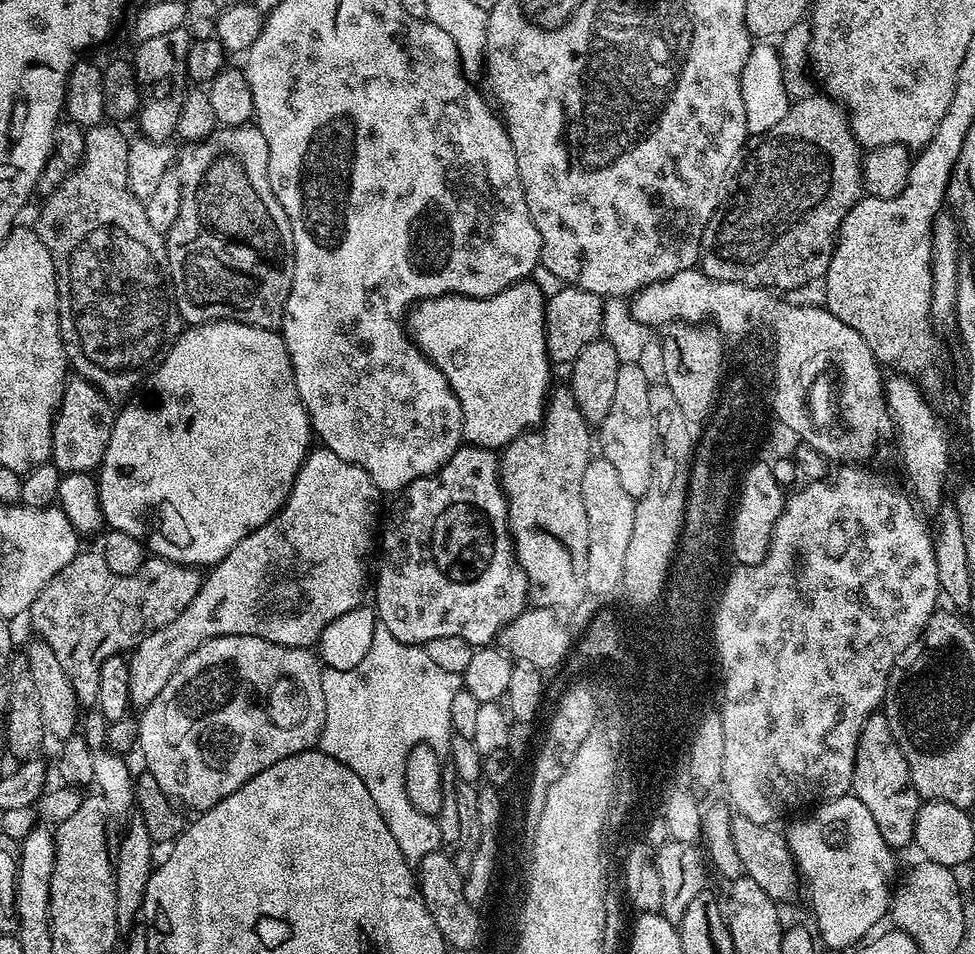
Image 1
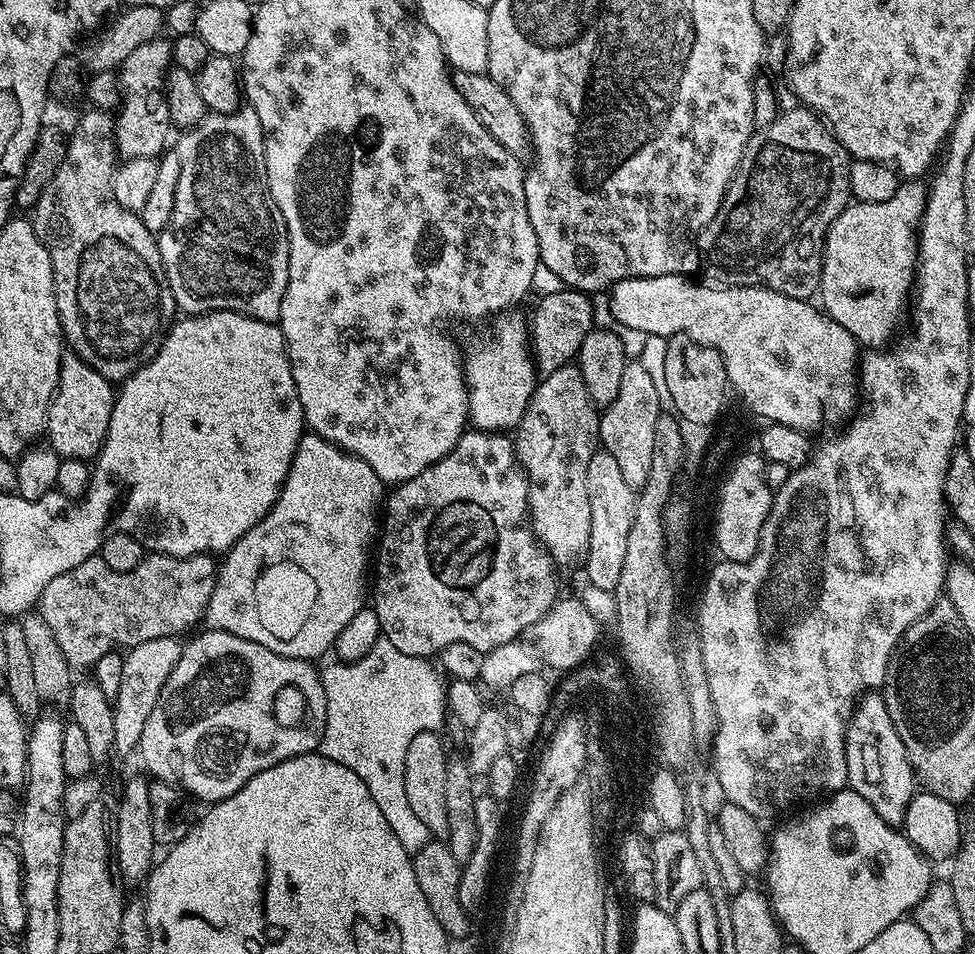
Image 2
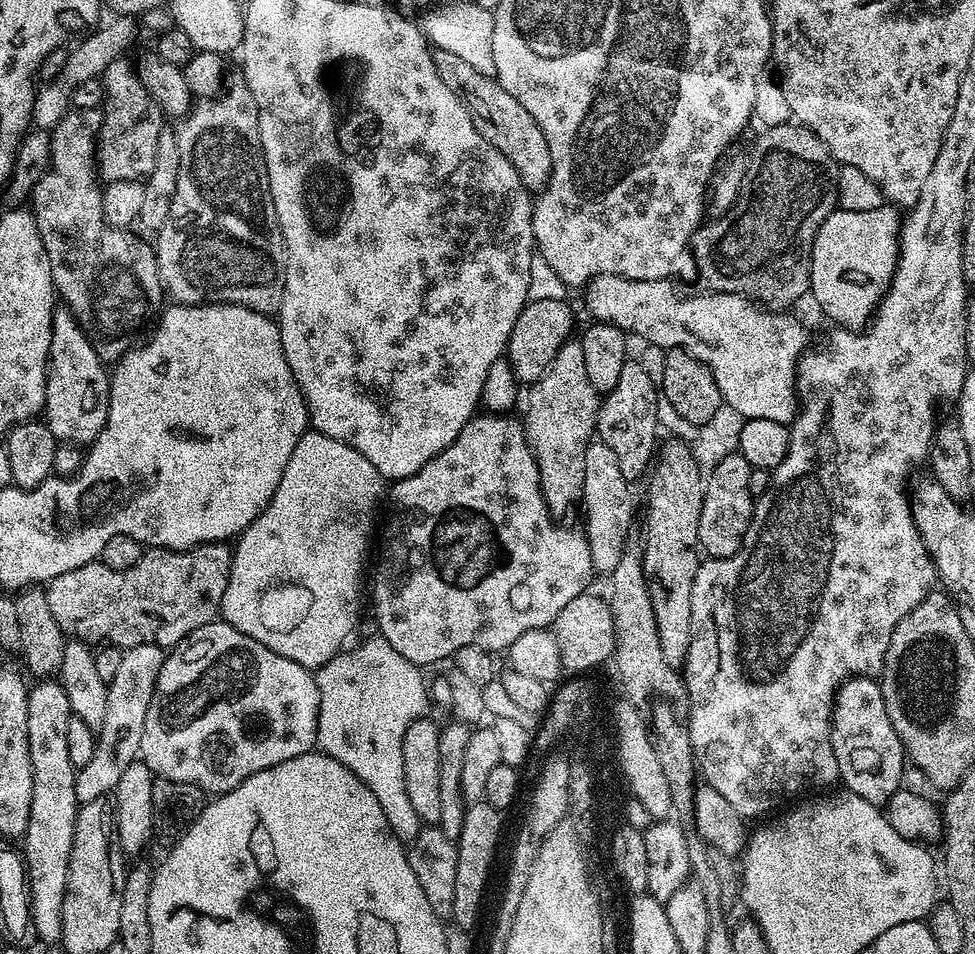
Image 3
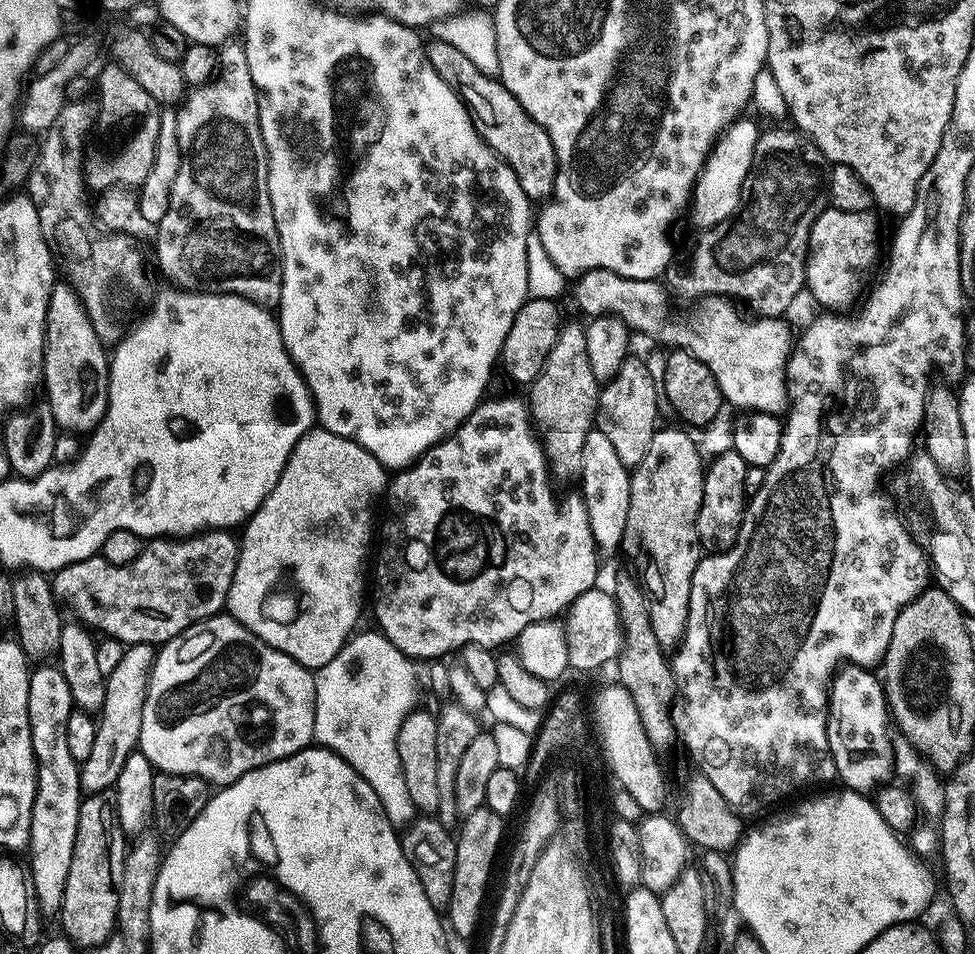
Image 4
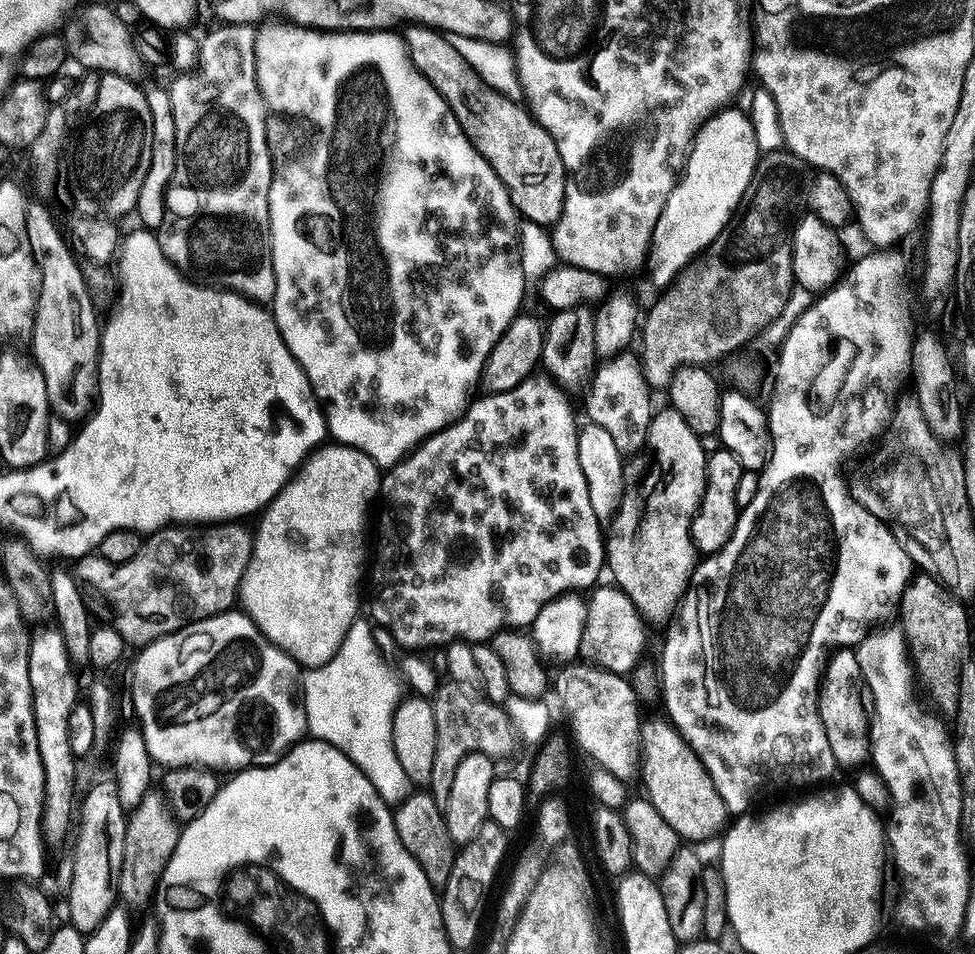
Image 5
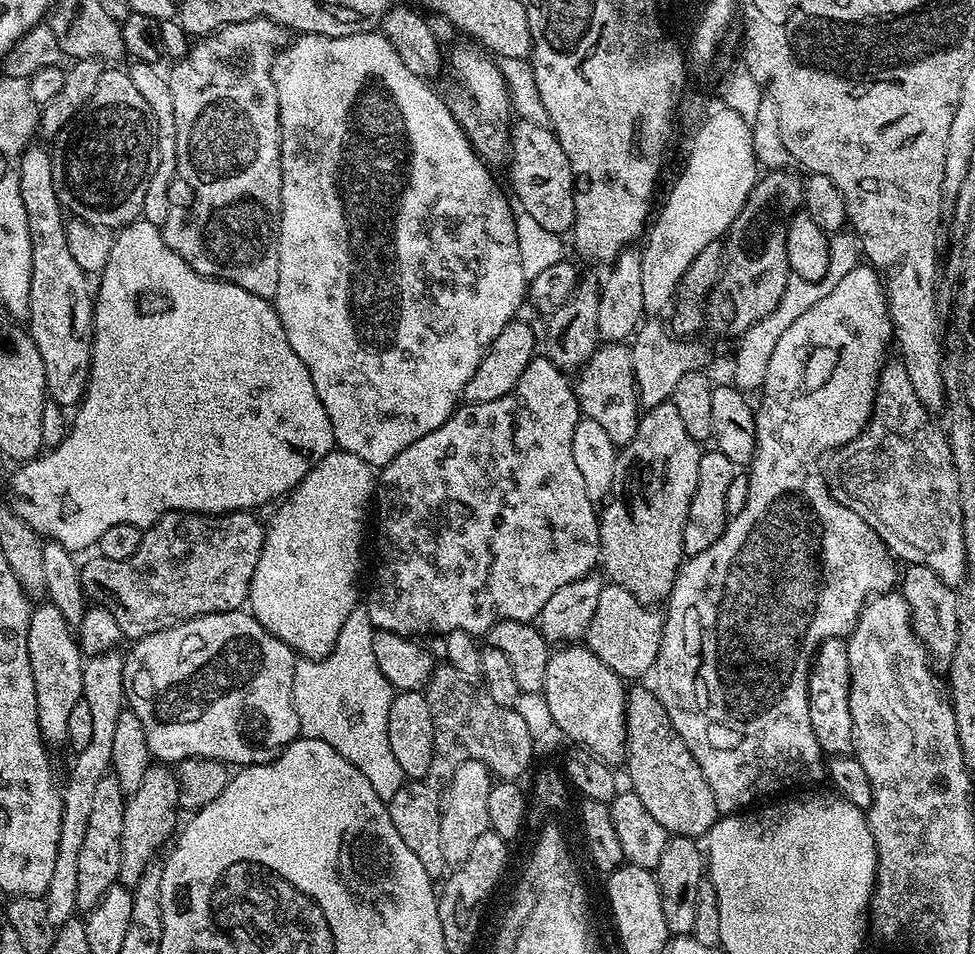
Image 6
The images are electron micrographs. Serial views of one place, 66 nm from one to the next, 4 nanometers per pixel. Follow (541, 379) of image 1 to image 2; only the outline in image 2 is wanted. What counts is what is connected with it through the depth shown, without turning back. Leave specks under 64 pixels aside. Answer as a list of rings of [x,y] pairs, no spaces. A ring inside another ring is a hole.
[[[519,311],[500,313],[491,321],[492,333],[485,344],[480,344],[472,353],[467,353],[464,365],[464,380],[468,384],[468,419],[473,429],[482,432],[503,432],[515,429],[528,410],[528,403],[538,383],[536,365],[530,355],[530,324],[519,316]]]

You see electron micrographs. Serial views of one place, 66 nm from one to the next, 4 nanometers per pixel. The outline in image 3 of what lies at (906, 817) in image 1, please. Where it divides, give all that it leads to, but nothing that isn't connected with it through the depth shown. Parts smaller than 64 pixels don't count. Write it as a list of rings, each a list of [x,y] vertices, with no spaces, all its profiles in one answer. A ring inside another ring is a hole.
[[[854,676],[840,686],[832,709],[832,745],[838,758],[839,783],[856,796],[877,806],[887,805],[895,792],[901,791],[906,753],[886,714],[879,683],[871,676]]]

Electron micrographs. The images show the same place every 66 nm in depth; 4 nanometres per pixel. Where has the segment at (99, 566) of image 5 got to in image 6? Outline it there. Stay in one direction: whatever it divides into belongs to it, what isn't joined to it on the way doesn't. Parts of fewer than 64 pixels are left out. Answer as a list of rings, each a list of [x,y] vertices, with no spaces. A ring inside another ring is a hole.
[[[248,510],[223,514],[202,512],[165,512],[159,520],[144,528],[142,546],[132,557],[122,562],[97,555],[88,565],[80,568],[80,583],[85,593],[101,592],[107,607],[111,608],[120,627],[121,637],[135,642],[150,634],[208,616],[212,612],[235,612],[245,607],[248,583],[264,545],[264,528]]]

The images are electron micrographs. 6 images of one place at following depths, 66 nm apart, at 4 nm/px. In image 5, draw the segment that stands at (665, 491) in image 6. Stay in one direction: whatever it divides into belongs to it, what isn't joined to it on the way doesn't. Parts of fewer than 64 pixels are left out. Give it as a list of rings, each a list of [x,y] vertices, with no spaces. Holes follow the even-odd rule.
[[[664,406],[661,412],[659,409],[653,415],[644,447],[624,465],[622,498],[610,522],[612,536],[610,532],[606,540],[606,568],[616,579],[613,580],[615,587],[621,588],[630,602],[634,602],[640,619],[648,626],[667,625],[677,615],[678,605],[692,581],[692,569],[698,563],[698,553],[692,541],[692,519],[696,517],[706,486],[708,452],[704,444],[705,441],[686,426],[678,410]]]

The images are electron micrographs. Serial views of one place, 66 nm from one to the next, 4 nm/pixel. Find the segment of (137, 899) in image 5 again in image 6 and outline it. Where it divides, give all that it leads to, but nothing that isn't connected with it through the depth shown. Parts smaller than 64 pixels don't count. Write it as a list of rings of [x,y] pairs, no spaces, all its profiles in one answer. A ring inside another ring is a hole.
[[[160,762],[148,767],[146,778],[142,778],[142,786],[138,786],[138,790],[132,796],[127,797],[122,814],[122,854],[120,855],[119,879],[119,883],[125,888],[134,890],[138,886],[142,874],[146,874],[147,868],[154,864],[156,851],[168,839],[168,843],[173,839],[177,831],[177,800],[178,786],[175,771]]]

